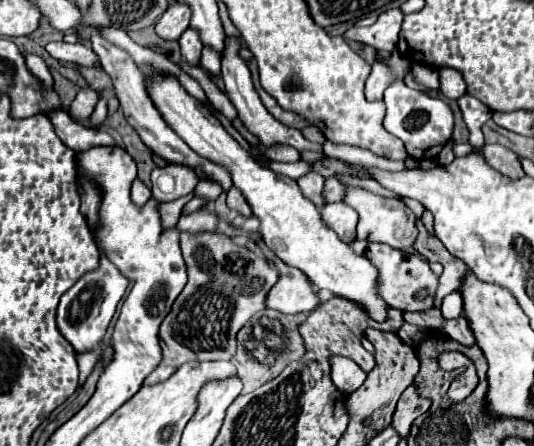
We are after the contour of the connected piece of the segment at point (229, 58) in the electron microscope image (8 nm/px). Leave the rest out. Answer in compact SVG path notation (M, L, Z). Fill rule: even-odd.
M228 38L228 48L224 50L224 58L222 58L222 80L224 80L226 94L228 94L230 102L232 102L234 108L238 110L240 122L244 124L244 128L246 128L250 134L254 134L254 136L258 138L258 142L260 142L264 148L272 148L272 146L278 146L278 144L298 148L300 144L304 144L304 136L300 134L300 130L290 128L290 126L278 122L278 120L264 108L264 104L260 102L258 92L256 92L254 86L252 86L250 70L248 70L248 66L246 66L246 62L238 56L238 50L240 50L240 48L242 48L242 44L240 44L236 38Z

